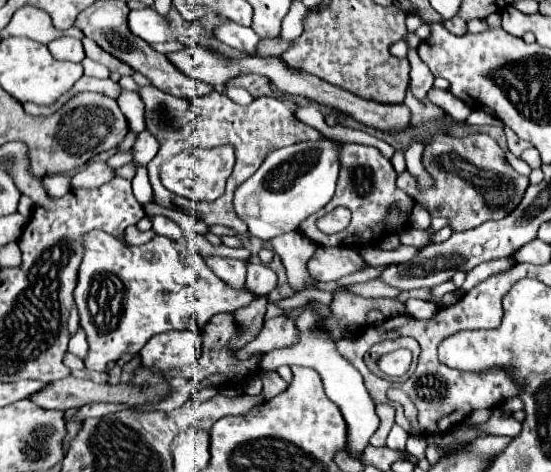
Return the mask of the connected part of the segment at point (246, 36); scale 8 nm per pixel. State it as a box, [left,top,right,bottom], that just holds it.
[215,20,259,56]

